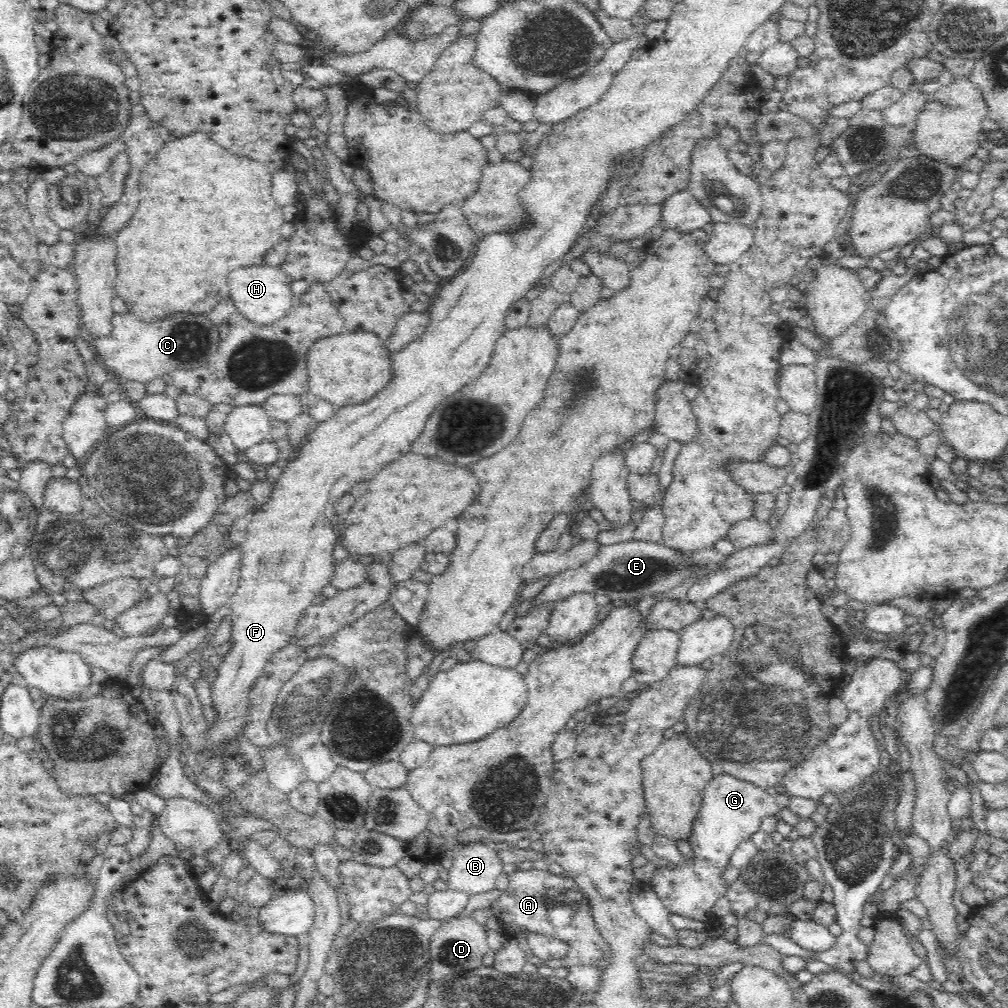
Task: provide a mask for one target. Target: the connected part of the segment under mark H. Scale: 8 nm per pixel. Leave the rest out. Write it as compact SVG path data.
M266 265L240 268L240 270L234 270L228 280L230 280L230 296L236 310L254 324L260 326L274 324L291 311L294 297L290 288L292 280L280 267Z

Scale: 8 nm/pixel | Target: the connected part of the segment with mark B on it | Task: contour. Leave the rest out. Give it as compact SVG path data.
M482 841L466 842L457 848L453 866L448 870L447 886L472 895L494 890L503 865L498 847Z

